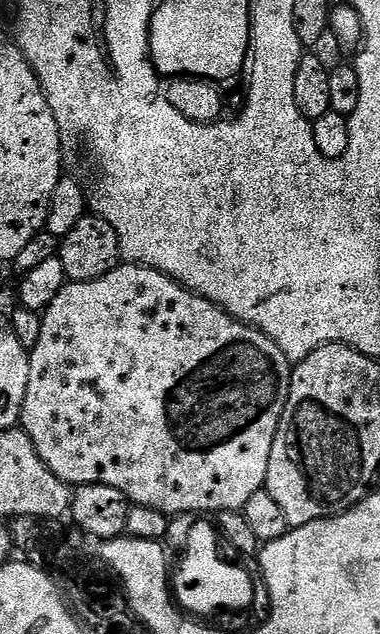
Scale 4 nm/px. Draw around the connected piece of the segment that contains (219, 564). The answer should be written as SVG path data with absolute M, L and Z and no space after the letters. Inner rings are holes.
M197 519L190 538L182 550L182 559L175 567L171 587L178 606L188 614L204 617L217 611L237 611L247 608L255 597L250 575L241 567L231 565L221 557L217 533L207 519Z

